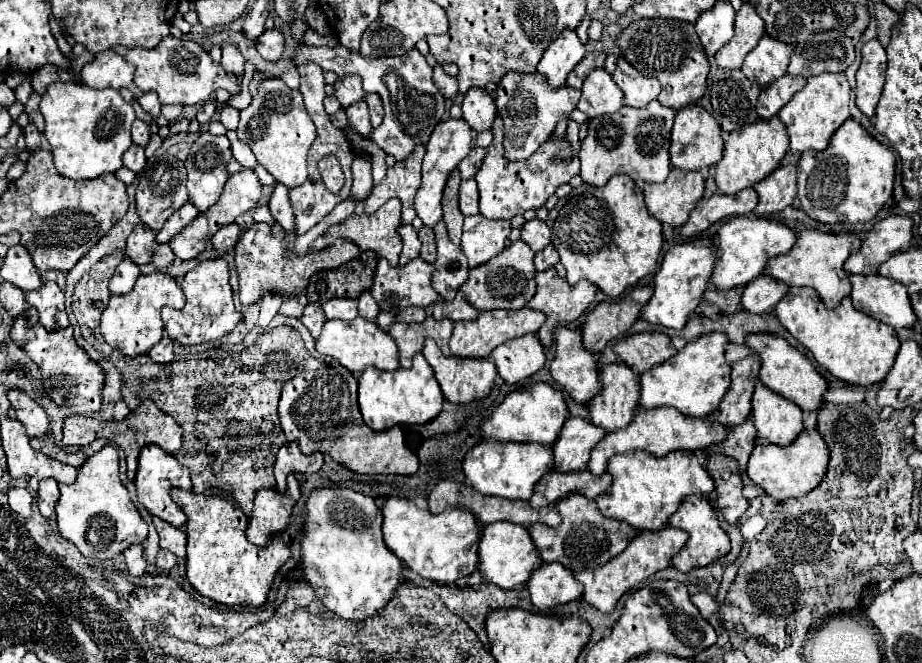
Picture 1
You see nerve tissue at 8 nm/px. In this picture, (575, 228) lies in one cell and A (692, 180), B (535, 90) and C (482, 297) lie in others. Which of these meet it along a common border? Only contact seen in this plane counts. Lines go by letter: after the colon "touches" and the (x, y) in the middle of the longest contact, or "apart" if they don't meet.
A: touches (648, 210)
B: apart
C: apart

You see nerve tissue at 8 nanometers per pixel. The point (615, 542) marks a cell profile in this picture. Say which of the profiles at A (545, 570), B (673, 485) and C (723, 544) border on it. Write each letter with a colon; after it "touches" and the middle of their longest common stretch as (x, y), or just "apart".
A: touches (568, 568)
B: touches (615, 518)
C: apart

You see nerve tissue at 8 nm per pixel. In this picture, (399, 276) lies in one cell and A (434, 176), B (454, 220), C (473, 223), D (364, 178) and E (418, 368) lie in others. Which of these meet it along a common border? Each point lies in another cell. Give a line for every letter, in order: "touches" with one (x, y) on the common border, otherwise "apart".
A: apart
B: apart
C: apart
D: apart
E: apart

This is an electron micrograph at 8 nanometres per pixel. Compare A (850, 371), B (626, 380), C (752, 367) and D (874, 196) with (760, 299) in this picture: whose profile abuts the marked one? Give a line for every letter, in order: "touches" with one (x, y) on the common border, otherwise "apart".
A: touches (780, 299)
B: apart
C: apart
D: apart

